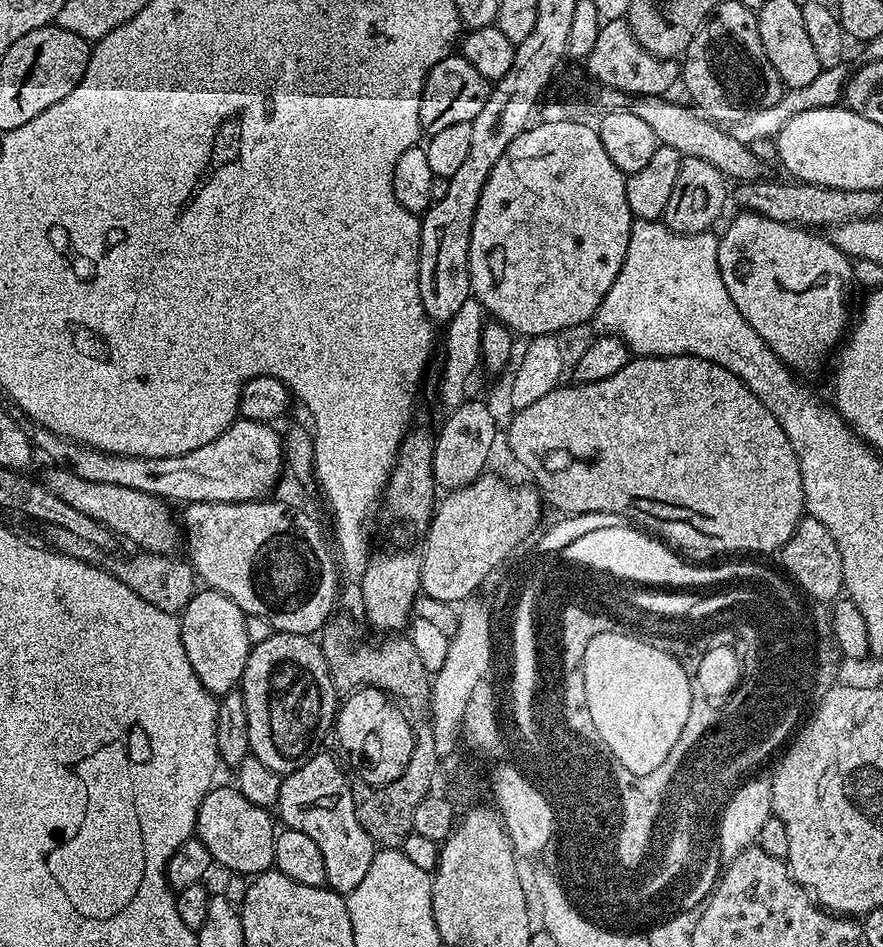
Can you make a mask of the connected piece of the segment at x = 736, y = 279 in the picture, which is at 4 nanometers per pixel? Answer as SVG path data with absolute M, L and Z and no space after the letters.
M740 210L735 214L737 216L725 226L724 233L721 231L718 236L718 270L722 270L726 291L734 298L738 314L754 326L782 363L797 373L812 372L823 362L824 356L831 357L837 351L849 331L848 287L852 284L853 261L829 242L827 235L794 224L774 222L753 212Z

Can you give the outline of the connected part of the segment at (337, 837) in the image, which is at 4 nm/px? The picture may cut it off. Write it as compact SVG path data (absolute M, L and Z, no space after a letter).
M309 755L298 770L281 779L274 808L280 811L279 823L283 827L302 830L302 834L307 834L318 845L326 862L327 887L333 892L347 894L366 878L366 870L370 870L378 848L358 822L350 780L344 777L334 757L316 755Z

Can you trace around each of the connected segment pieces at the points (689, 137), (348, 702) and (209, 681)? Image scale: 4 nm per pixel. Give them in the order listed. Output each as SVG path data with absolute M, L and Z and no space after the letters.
M641 96L633 99L631 103L630 110L638 114L638 118L642 118L650 126L650 130L654 130L657 141L666 146L674 146L674 150L678 150L681 157L702 158L702 162L710 162L714 170L718 170L732 182L761 179L761 162L754 158L748 145L738 142L738 138L734 138L725 127L709 120L699 111L691 107L683 108L682 105L675 104L672 98L663 96Z
M378 686L368 687L355 689L343 699L334 721L334 736L336 732L355 775L368 784L379 786L401 776L413 754L415 731L389 693Z
M214 588L196 590L179 613L182 646L186 646L186 658L198 674L198 682L211 696L217 698L233 691L243 681L250 645L246 636L246 616L242 609L226 594Z

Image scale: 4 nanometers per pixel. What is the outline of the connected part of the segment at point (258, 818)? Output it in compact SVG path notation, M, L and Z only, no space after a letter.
M213 786L202 798L196 815L195 835L210 850L217 865L229 868L232 872L241 872L247 878L255 878L267 872L274 865L274 842L277 829L272 828L269 809L254 806L235 786L220 788Z

